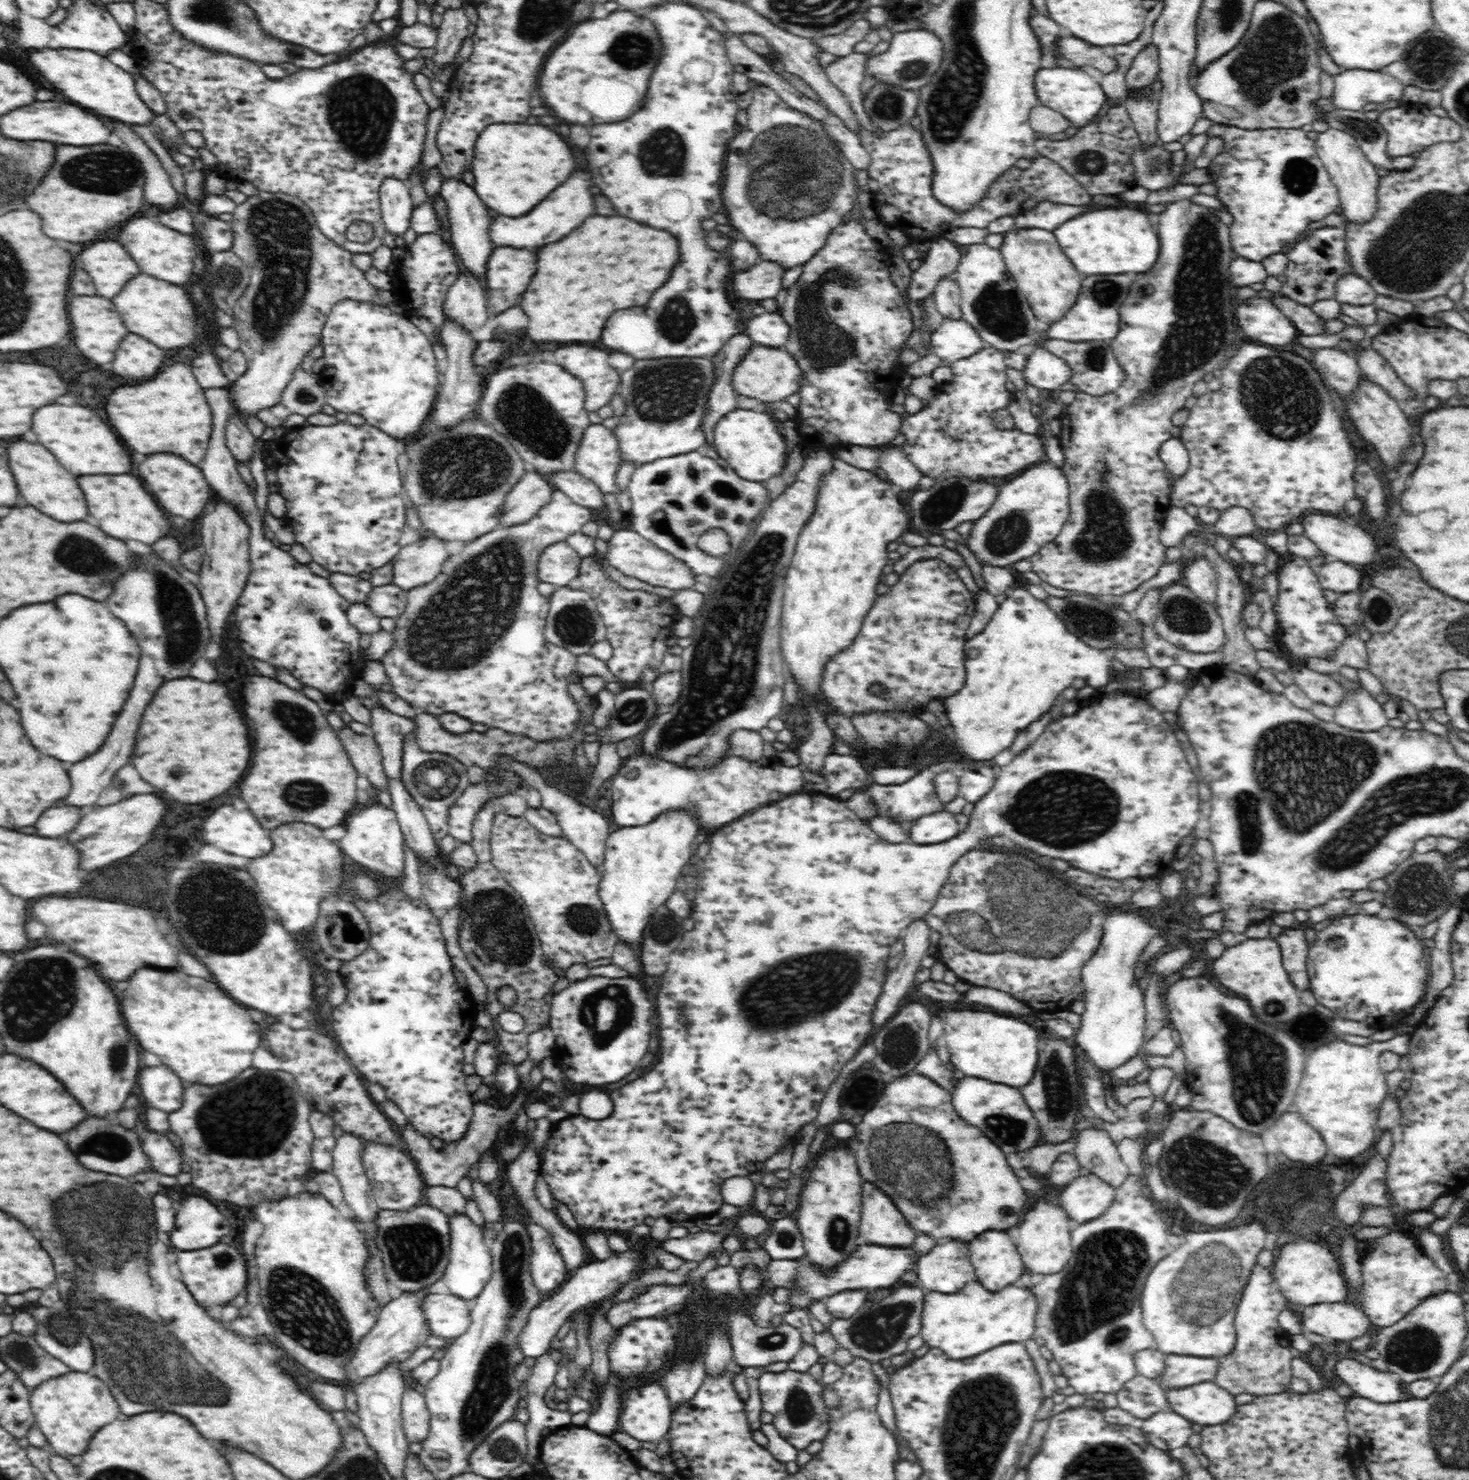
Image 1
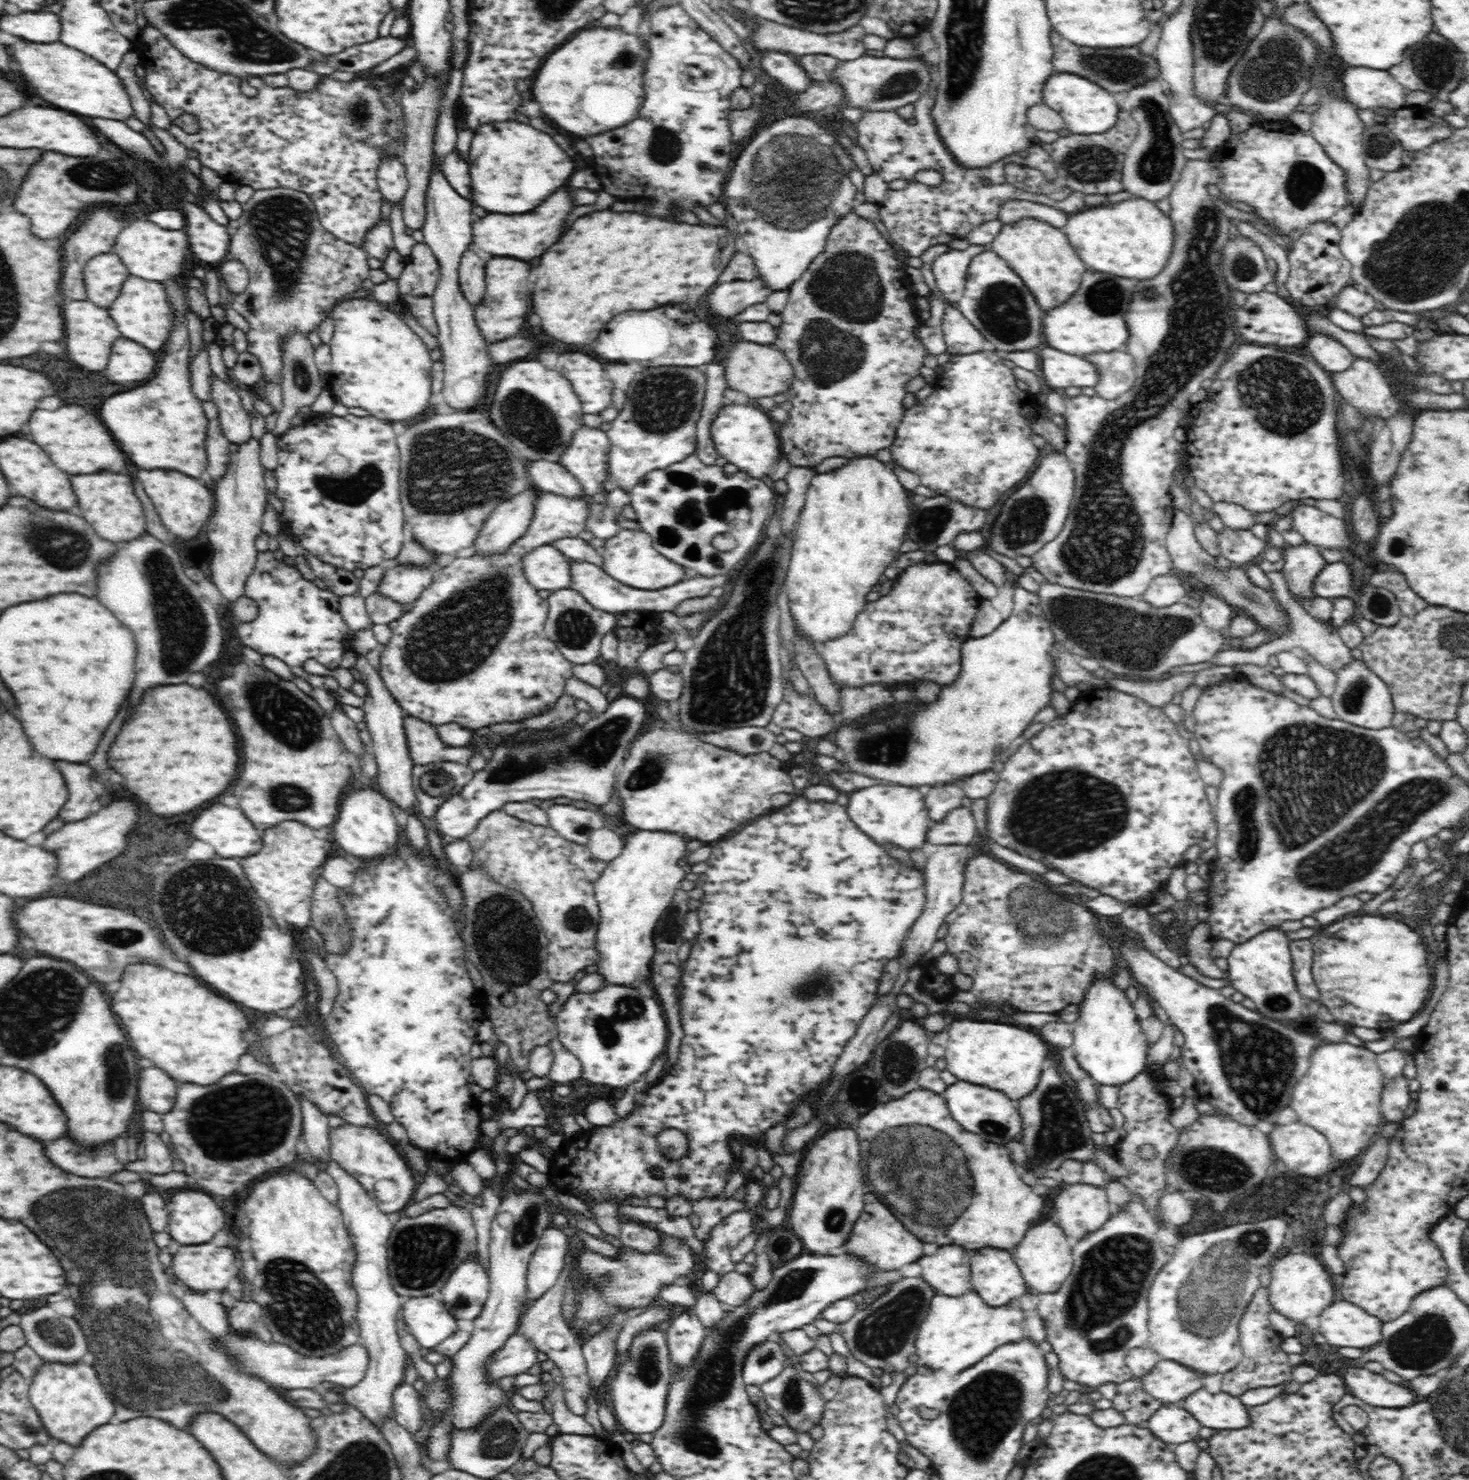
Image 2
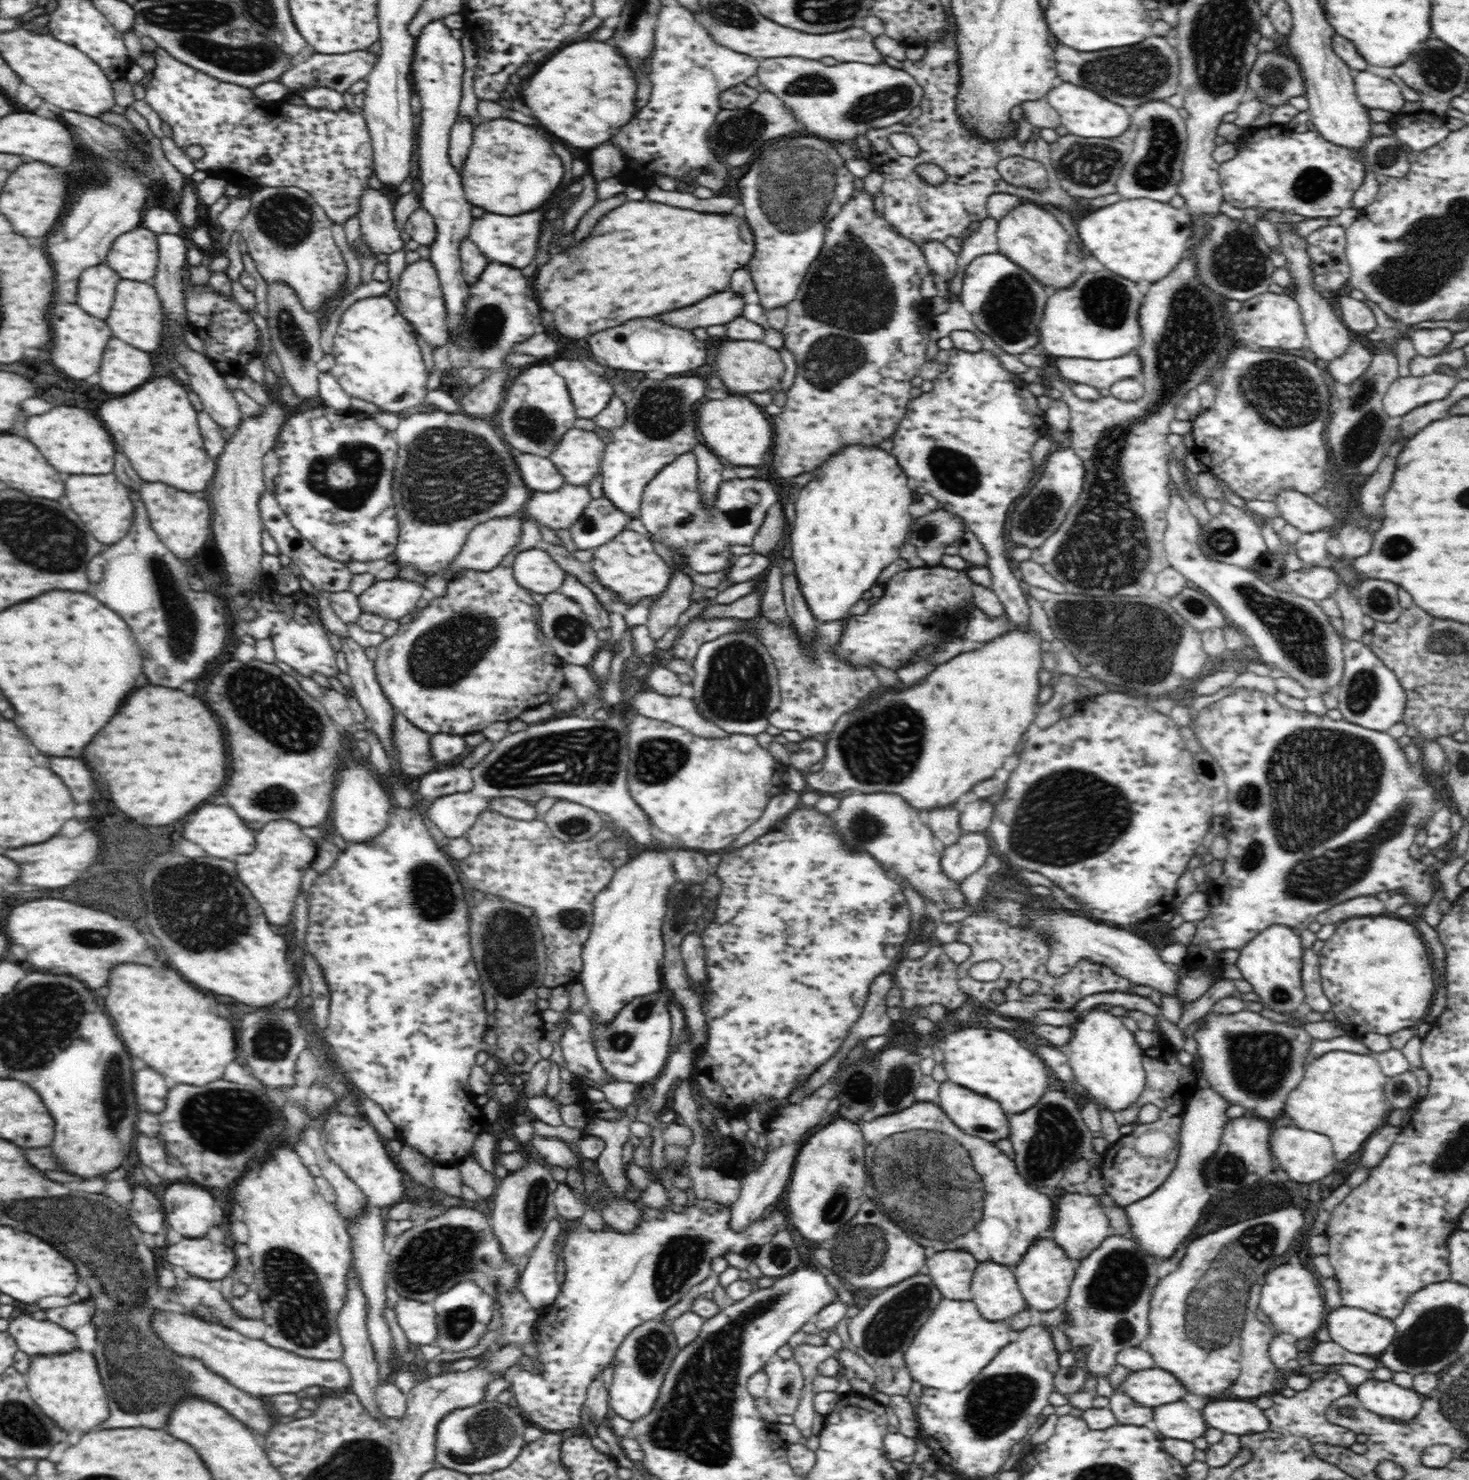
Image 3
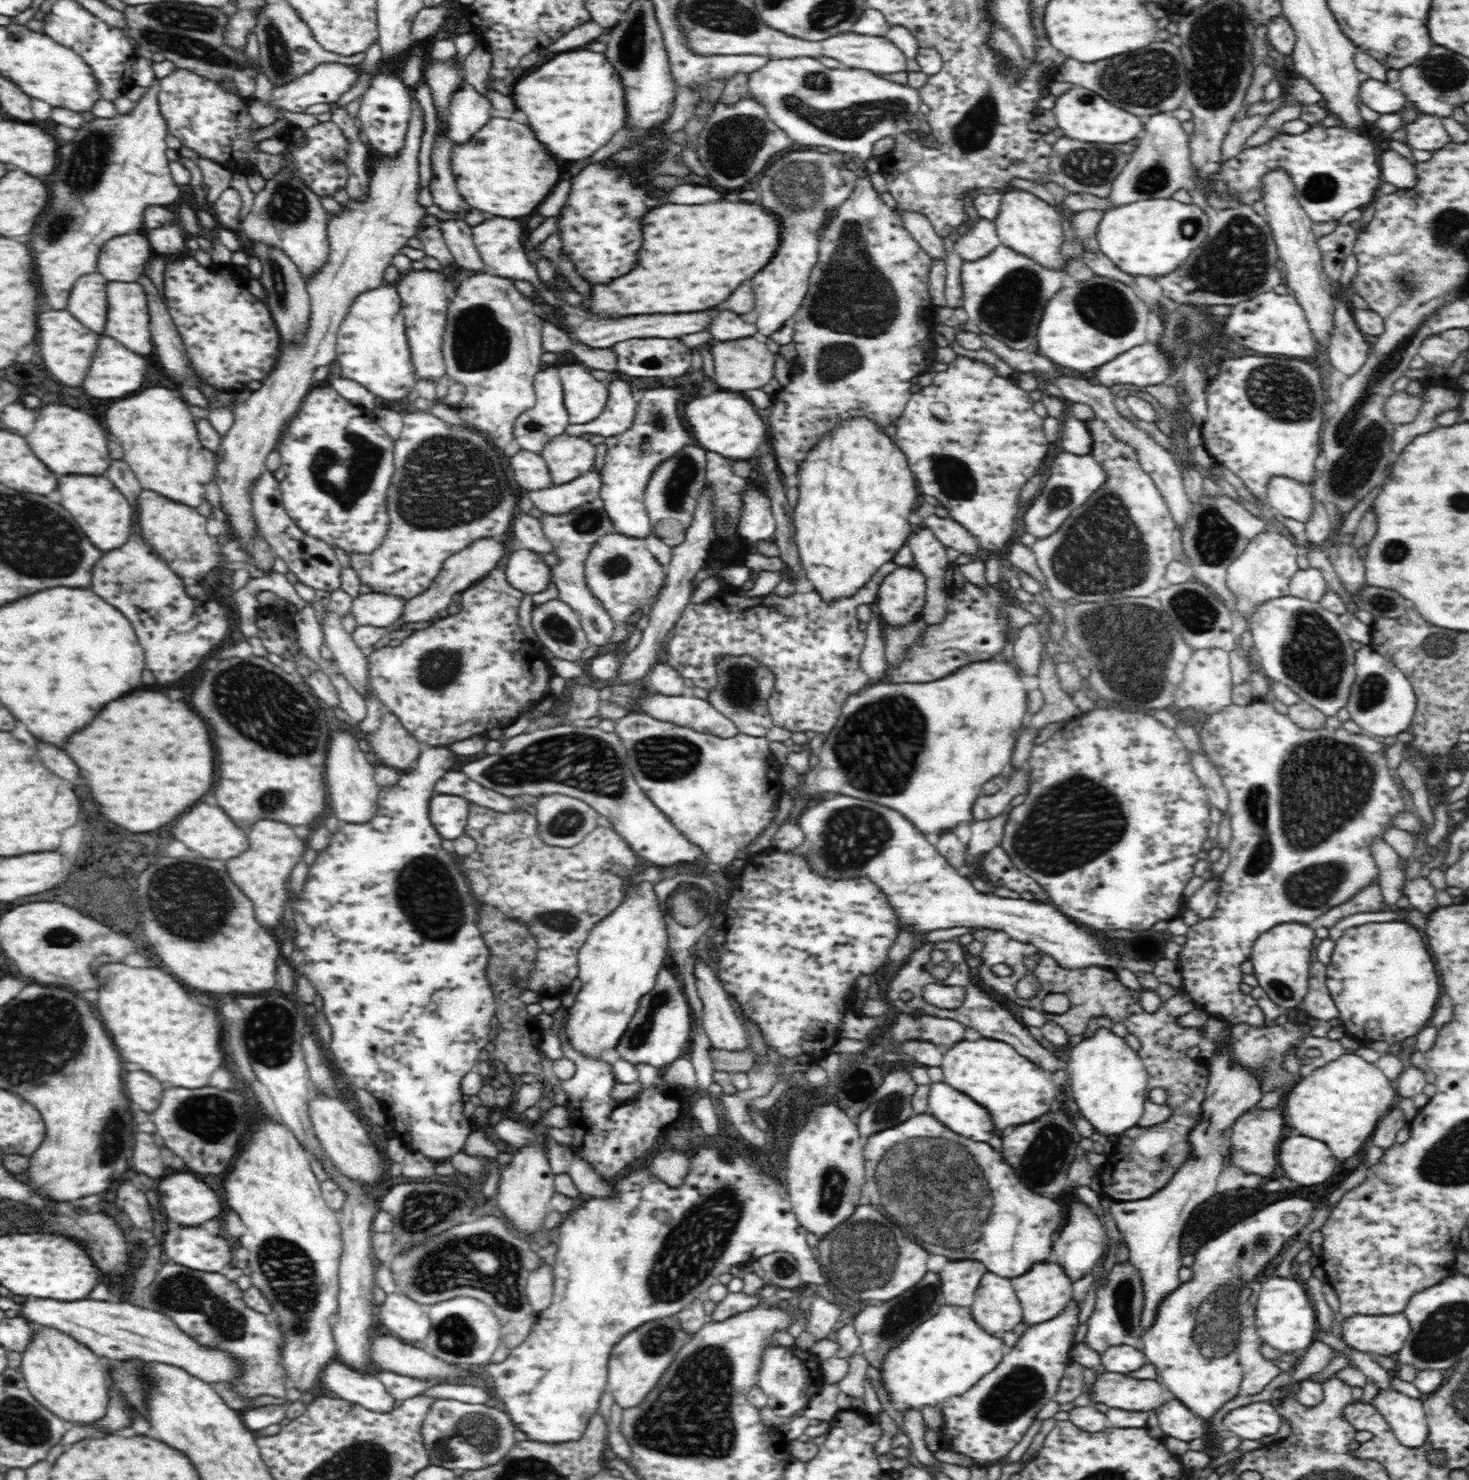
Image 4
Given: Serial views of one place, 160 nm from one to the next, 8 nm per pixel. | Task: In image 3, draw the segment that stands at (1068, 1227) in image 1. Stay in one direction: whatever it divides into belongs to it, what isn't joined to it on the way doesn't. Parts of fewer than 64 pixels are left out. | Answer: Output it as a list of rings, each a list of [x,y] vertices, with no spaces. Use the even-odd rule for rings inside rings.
[[[1041,1238],[1033,1245],[1031,1250],[1024,1256],[1023,1262],[1012,1269],[1020,1293],[1024,1297],[1029,1310],[1038,1312],[1052,1312],[1061,1308],[1071,1296],[1071,1287],[1076,1275],[1076,1264],[1066,1257],[1062,1249],[1051,1240]]]

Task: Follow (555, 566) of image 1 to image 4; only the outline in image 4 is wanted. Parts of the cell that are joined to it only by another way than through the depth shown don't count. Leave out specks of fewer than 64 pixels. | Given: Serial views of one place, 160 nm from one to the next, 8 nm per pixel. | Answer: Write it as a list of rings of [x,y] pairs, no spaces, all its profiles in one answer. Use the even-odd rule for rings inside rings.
[[[530,549],[508,552],[504,572],[512,588],[531,595],[546,590],[551,581],[550,566]]]

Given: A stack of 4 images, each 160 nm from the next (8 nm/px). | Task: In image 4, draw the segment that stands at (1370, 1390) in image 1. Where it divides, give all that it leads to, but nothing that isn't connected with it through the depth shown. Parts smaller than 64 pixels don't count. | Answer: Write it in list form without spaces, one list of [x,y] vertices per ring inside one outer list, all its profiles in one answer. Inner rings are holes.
[[[1379,1390],[1370,1402],[1384,1415],[1402,1446],[1418,1449],[1428,1438],[1428,1421],[1422,1398],[1416,1399],[1400,1391]]]

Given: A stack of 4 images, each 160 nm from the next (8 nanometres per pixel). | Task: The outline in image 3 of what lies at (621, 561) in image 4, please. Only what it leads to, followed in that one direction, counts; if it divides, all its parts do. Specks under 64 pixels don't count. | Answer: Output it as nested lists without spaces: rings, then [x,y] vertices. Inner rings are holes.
[[[622,530],[620,534],[596,547],[593,551],[593,558],[588,562],[588,567],[593,571],[595,580],[599,582],[612,596],[632,608],[642,603],[644,598],[657,598],[661,592],[668,586],[672,571],[666,562],[660,557],[654,544],[649,542],[640,534],[632,530]]]

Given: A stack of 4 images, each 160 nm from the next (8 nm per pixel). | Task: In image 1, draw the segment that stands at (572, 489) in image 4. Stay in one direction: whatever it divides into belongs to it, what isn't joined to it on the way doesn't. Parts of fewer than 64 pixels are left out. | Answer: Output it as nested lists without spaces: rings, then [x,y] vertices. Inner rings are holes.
[[[554,490],[548,504],[540,508],[536,516],[533,516],[528,522],[524,522],[520,526],[512,526],[512,528],[497,527],[488,535],[470,542],[470,544],[464,547],[462,552],[454,556],[449,556],[444,561],[440,574],[432,582],[408,591],[404,614],[396,619],[395,628],[391,632],[394,646],[380,660],[384,665],[388,681],[392,683],[392,691],[398,694],[406,704],[410,704],[412,708],[420,708],[420,710],[424,710],[426,714],[432,714],[432,716],[458,714],[458,716],[462,716],[462,718],[466,718],[468,722],[474,722],[474,724],[486,724],[490,728],[501,728],[511,734],[522,734],[540,741],[570,736],[574,732],[576,724],[580,722],[576,703],[567,691],[567,686],[571,683],[570,678],[572,678],[572,674],[577,670],[577,657],[570,651],[549,643],[543,635],[549,611],[549,597],[540,594],[537,589],[537,584],[539,583],[537,579],[537,560],[539,554],[549,544],[566,541],[568,536],[581,532],[582,526],[586,522],[590,522],[590,520],[592,520],[591,508],[574,504],[563,492]]]

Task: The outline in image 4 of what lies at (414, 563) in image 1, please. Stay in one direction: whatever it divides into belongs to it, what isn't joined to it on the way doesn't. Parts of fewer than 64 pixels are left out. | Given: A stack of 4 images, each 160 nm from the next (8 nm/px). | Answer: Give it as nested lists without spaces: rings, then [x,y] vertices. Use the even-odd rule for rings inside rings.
[[[372,591],[353,597],[349,613],[354,617],[357,626],[386,628],[402,614],[405,602],[406,600]]]

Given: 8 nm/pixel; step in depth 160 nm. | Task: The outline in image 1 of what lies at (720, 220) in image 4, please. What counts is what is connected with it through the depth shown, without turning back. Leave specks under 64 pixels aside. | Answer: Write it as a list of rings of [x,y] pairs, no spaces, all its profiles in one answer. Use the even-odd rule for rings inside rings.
[[[588,216],[570,236],[540,250],[536,278],[524,296],[524,304],[520,304],[530,318],[528,334],[538,342],[596,342],[612,312],[646,306],[654,292],[672,278],[672,270],[680,262],[680,238],[672,232],[642,226],[626,216]]]

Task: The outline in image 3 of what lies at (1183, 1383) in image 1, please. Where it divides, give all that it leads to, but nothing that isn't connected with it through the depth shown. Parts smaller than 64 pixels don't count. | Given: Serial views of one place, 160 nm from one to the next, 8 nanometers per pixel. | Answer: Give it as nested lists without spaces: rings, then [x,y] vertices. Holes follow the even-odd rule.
[[[1154,1368],[1130,1372],[1117,1390],[1136,1404],[1152,1409],[1182,1401],[1186,1394],[1185,1388],[1169,1372]]]

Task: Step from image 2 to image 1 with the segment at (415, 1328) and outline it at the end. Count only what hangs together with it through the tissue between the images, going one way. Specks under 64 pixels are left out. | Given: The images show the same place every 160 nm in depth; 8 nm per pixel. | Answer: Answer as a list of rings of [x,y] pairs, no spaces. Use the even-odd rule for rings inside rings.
[[[427,1294],[420,1302],[421,1314],[429,1334],[458,1338],[469,1324],[469,1303],[454,1295]]]

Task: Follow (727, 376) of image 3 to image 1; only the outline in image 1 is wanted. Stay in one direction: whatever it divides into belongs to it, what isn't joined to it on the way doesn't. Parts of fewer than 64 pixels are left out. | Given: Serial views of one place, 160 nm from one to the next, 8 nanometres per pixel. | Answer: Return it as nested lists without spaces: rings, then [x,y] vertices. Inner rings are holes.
[[[754,344],[734,368],[732,386],[738,394],[760,398],[764,402],[780,402],[786,396],[794,394],[796,388],[800,388],[800,374],[801,368],[791,354],[782,352],[780,348],[768,348],[768,346]]]

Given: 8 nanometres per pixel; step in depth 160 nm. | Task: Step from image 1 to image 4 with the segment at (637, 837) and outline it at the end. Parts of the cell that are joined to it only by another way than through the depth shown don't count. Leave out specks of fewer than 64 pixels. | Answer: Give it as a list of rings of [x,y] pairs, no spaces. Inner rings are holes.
[[[642,882],[638,886],[627,887],[620,908],[604,922],[596,924],[579,950],[578,978],[582,981],[582,986],[576,993],[574,1004],[567,1008],[566,1024],[562,1029],[567,1044],[583,1058],[604,1060],[608,1052],[618,1048],[620,1038],[626,1034],[628,1024],[638,1010],[640,999],[652,990],[660,967],[668,960],[666,927],[652,885]]]

